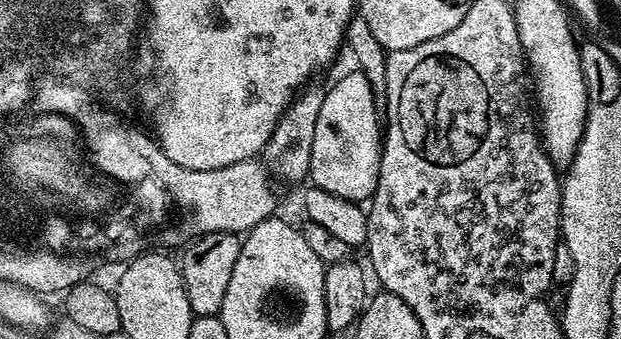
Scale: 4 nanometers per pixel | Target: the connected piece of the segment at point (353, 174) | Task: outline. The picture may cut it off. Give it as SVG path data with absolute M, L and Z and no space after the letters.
M359 71L344 74L331 89L325 90L317 116L309 174L313 188L340 195L340 199L369 202L380 175L383 144L380 115L372 99L368 79Z

